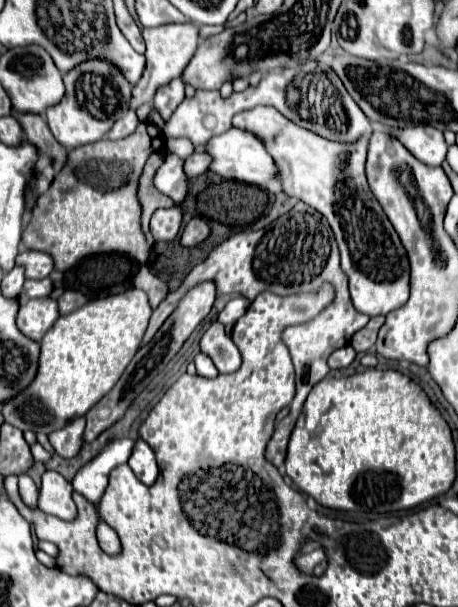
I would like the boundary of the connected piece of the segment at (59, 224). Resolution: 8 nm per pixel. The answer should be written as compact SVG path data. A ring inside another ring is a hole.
M141 122L129 138L117 142L101 140L69 150L61 172L33 204L31 218L21 238L23 246L47 252L59 272L69 270L89 254L103 252L123 252L145 264L151 246L141 232L137 182L147 158L159 148L163 148L161 130L151 122Z

